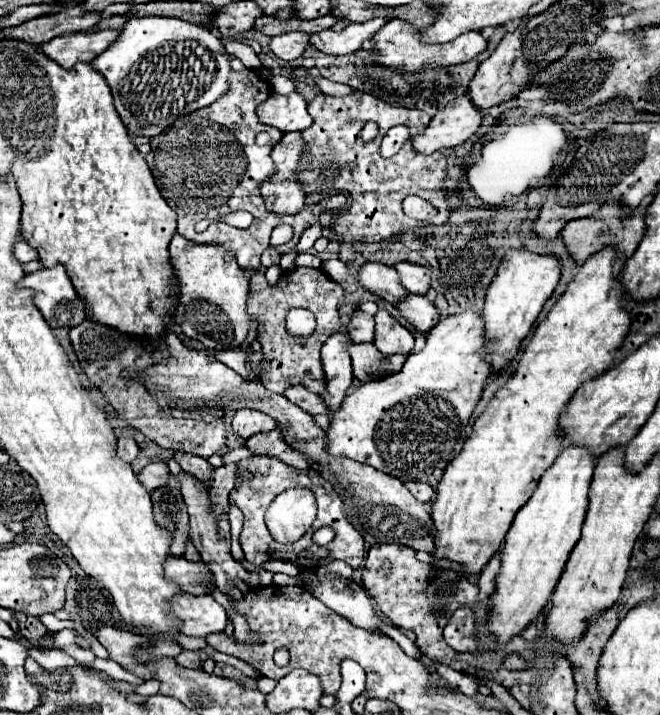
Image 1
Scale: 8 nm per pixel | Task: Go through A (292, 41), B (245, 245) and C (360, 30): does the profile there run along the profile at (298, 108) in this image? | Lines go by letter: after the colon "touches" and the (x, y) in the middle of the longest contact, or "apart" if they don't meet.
A: apart
B: touches (261, 122)
C: apart

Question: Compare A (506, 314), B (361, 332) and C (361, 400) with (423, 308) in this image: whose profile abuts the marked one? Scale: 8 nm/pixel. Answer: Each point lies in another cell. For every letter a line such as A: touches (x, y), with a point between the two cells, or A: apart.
A: apart
B: apart
C: touches (432, 327)

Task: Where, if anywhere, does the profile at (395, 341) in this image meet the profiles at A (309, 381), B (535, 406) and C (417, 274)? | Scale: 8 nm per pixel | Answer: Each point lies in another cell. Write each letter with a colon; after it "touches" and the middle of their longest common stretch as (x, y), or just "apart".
A: apart
B: apart
C: apart

